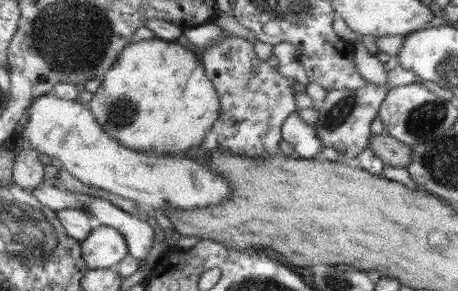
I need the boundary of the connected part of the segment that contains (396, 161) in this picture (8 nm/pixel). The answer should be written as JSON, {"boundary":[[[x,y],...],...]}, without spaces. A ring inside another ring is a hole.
{"boundary":[[[387,133],[372,134],[368,139],[368,148],[382,160],[384,166],[406,167],[412,161],[410,146],[394,139]]]}

